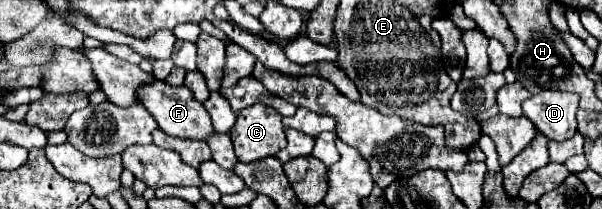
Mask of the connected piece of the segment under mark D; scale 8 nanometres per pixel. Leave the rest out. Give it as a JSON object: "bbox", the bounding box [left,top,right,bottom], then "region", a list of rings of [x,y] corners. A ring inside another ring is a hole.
{"bbox":[523,90,577,140],"region":[[[541,90],[539,94],[523,102],[523,114],[543,136],[551,140],[569,140],[577,132],[577,106],[577,94],[561,90]]]}

